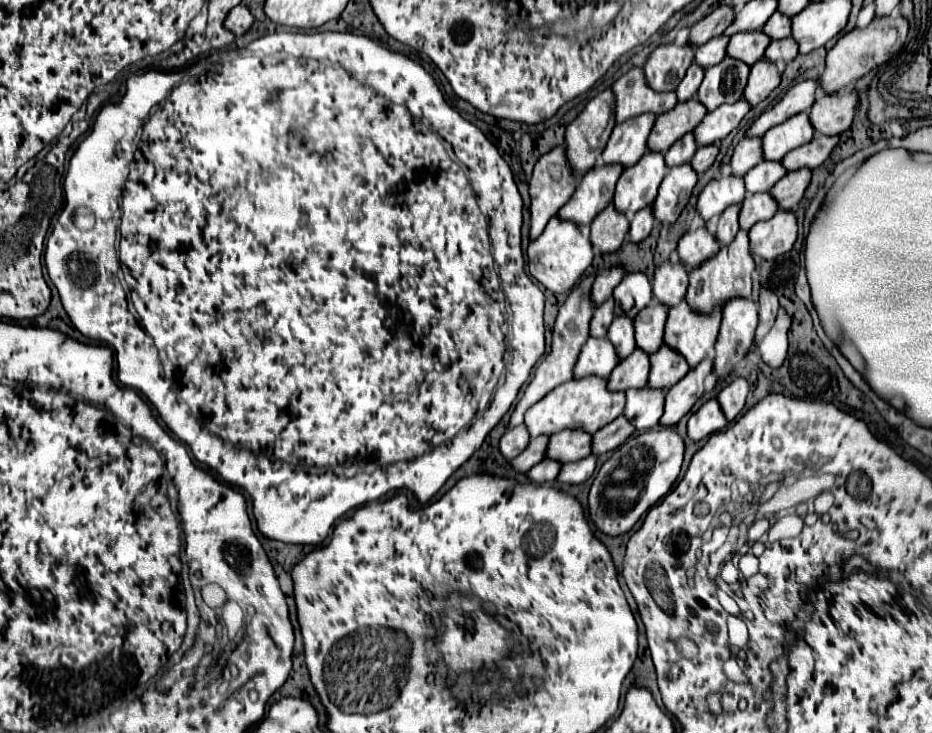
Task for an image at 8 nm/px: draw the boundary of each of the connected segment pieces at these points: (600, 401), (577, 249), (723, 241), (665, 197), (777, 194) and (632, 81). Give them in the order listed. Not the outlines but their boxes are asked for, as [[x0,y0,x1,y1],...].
[[525,377,625,439],[527,217,593,293],[715,205,741,245],[653,167,697,223],[769,171,811,211],[611,67,677,123]]

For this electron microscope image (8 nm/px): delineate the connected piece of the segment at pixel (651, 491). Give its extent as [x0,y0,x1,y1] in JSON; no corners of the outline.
[589,427,683,537]

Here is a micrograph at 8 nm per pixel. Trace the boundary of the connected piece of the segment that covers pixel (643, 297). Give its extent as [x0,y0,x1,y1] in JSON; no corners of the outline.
[613,273,653,317]

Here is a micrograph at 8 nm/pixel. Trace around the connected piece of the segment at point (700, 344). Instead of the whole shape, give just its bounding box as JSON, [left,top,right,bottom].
[663,301,721,369]

